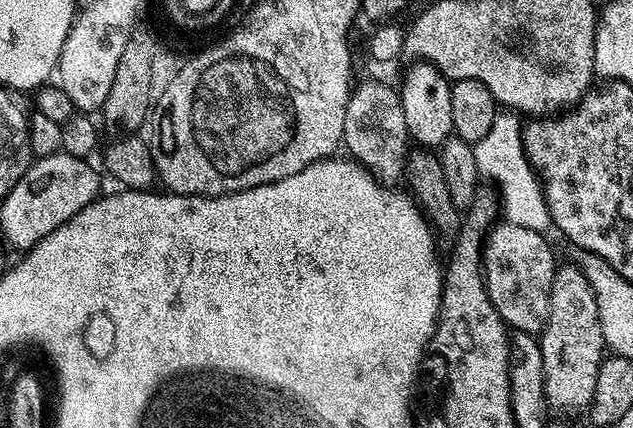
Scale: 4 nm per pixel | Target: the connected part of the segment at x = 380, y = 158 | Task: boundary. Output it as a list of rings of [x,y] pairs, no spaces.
[[[363,82],[351,91],[345,108],[345,128],[342,145],[354,161],[384,184],[395,184],[404,177],[407,168],[409,135],[405,112],[401,108],[398,89],[383,82]]]

